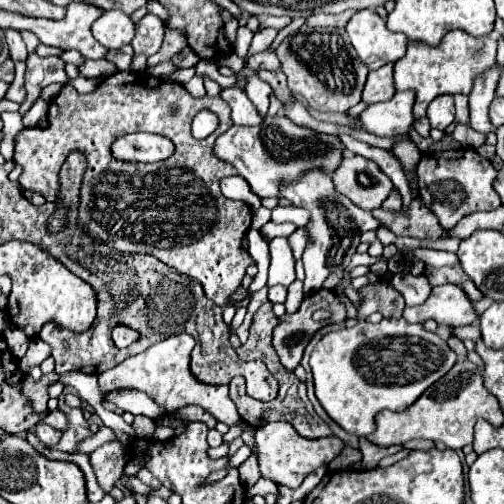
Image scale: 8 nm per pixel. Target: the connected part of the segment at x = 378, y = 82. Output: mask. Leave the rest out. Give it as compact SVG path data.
M386 64L378 70L372 70L368 74L364 92L362 92L362 100L366 104L374 104L374 102L384 102L388 98L392 98L396 94L394 88L394 64Z

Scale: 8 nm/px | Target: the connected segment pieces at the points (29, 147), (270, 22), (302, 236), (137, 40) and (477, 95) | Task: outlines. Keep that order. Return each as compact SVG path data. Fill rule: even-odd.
M116 72L102 80L98 88L90 94L80 94L72 86L64 86L62 92L50 102L48 110L48 128L46 130L20 130L14 138L14 162L24 166L20 176L20 184L26 190L34 190L44 194L48 202L52 202L52 188L58 188L58 172L68 158L70 152L78 150L84 152L88 158L88 170L82 182L82 200L80 200L80 214L78 222L92 234L92 238L128 254L152 254L170 268L176 268L180 274L188 274L190 278L198 280L204 288L206 298L210 298L218 306L228 304L228 294L240 286L246 268L252 264L250 254L240 246L246 230L252 222L252 210L244 202L234 202L222 196L220 192L220 178L234 176L234 166L220 162L212 154L212 142L232 126L228 118L228 104L220 96L204 96L192 98L184 86L172 80L160 80L148 72ZM200 110L212 110L220 124L218 128L204 140L196 140L190 132L192 118ZM135 132L154 132L166 136L174 142L174 154L156 164L128 164L116 162L108 150L110 144L124 136Z
M262 15L260 17L260 26L258 30L263 28L272 27L275 29L281 29L289 25L292 19L288 16L276 17L276 16L266 16Z
M298 228L298 230L296 230L288 240L290 240L290 246L292 246L294 258L296 258L296 260L300 260L300 258L302 258L302 254L304 254L304 250L306 250L306 246L308 246L308 242L310 242L308 232L306 232L304 228Z
M154 14L144 16L136 24L136 36L132 40L134 54L146 54L146 56L156 54L162 46L164 32L166 32L166 26L158 16L154 16Z
M494 66L492 70L488 70L488 74L476 78L474 82L474 90L470 94L470 122L468 126L476 132L492 132L492 124L488 122L488 106L496 96L496 86L500 80L502 68Z

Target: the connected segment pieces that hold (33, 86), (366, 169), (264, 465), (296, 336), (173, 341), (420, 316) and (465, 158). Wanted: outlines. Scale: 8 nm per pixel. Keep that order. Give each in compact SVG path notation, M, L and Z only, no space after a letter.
M36 52L28 54L26 60L26 98L20 106L20 114L24 116L32 104L40 98L40 92L44 86L52 84L52 82L60 82L66 84L68 76L64 72L64 62L58 56L50 56L50 58L40 58Z
M346 154L342 164L330 174L336 190L362 210L376 210L392 192L390 178L362 156Z
M280 420L280 422L268 422L256 430L256 446L258 446L258 464L262 476L278 484L284 484L288 488L298 488L312 470L326 466L332 458L336 458L344 448L344 442L338 440L336 436L306 440L296 434L290 422Z
M318 290L312 298L304 298L300 310L296 314L286 314L280 318L280 324L274 330L274 348L280 356L280 362L284 368L294 370L304 354L306 344L312 340L312 336L322 328L322 324L312 320L312 314L320 308L326 308L334 312L336 322L346 320L346 308L332 290Z
M188 334L170 336L154 346L150 346L146 352L132 356L122 362L122 366L116 366L108 372L102 372L98 376L98 384L102 390L116 390L122 386L136 388L146 392L154 402L160 402L160 406L166 408L166 412L174 412L182 406L196 404L208 410L218 422L224 422L226 426L236 426L240 422L240 414L234 406L234 402L228 398L228 386L208 386L200 384L194 374L190 372L190 352L194 348L194 338Z
M442 284L432 288L424 304L404 311L403 318L411 324L422 324L424 320L434 318L442 326L464 326L472 324L478 314L460 286Z
M474 148L442 152L444 156L440 152L426 152L418 164L420 200L436 214L440 226L444 230L450 230L464 214L472 214L478 210L496 210L500 206L500 196L492 190L496 170L490 160L482 158Z

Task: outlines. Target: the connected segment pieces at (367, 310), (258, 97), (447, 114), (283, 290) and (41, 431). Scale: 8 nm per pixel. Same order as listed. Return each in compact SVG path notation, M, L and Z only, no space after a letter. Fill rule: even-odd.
M382 280L378 284L368 284L360 290L364 300L358 308L358 318L366 320L372 312L380 312L384 318L400 318L404 310L402 296L390 286L390 282Z
M245 61L245 65L240 74L246 78L246 88L244 88L244 90L246 90L248 98L250 98L252 104L256 106L258 114L264 118L264 116L268 114L268 104L270 104L270 100L268 100L268 96L270 96L270 92L272 92L270 84L262 82L262 80L258 78L258 72L254 72L254 70L248 68L247 61Z
M438 96L430 106L428 106L428 120L432 128L444 130L454 122L454 98L452 96Z
M270 286L268 288L268 300L270 302L280 302L280 304L284 304L286 302L286 294L288 294L288 288L286 286Z
M38 424L38 438L40 438L40 442L42 442L44 446L54 448L54 446L58 444L60 436L62 436L60 430L56 430L56 428L48 426L48 424Z

